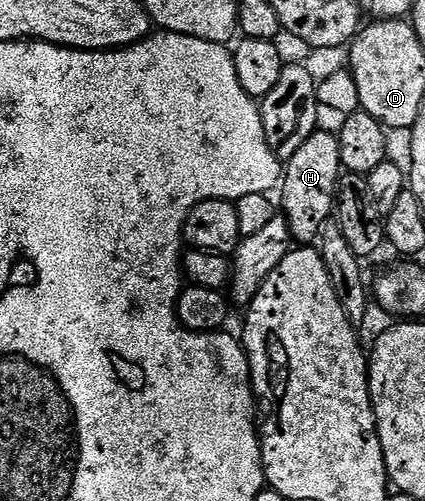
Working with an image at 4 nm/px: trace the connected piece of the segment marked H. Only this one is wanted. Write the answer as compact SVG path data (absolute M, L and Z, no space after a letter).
M324 128L314 131L310 140L306 140L306 144L302 144L302 148L298 148L298 152L294 152L294 156L290 156L290 160L283 163L278 187L278 206L288 222L293 243L312 244L319 239L320 231L337 209L341 177L340 139L333 131L331 134Z

